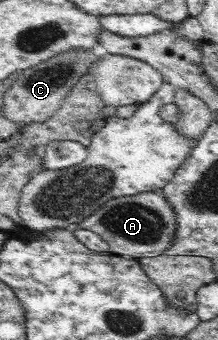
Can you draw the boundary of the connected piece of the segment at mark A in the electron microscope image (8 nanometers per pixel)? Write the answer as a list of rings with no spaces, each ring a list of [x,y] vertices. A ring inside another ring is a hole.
[[[160,191],[112,198],[93,212],[92,216],[82,220],[79,228],[96,232],[108,244],[109,253],[138,260],[165,254],[173,248],[172,236],[177,236],[172,203],[168,204]]]

